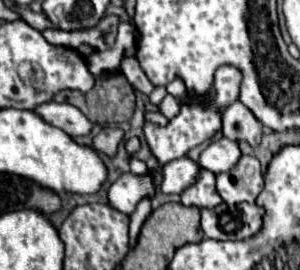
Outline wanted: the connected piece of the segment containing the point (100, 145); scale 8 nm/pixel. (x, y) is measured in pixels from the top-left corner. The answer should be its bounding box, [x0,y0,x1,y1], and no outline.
[93,128,123,156]

